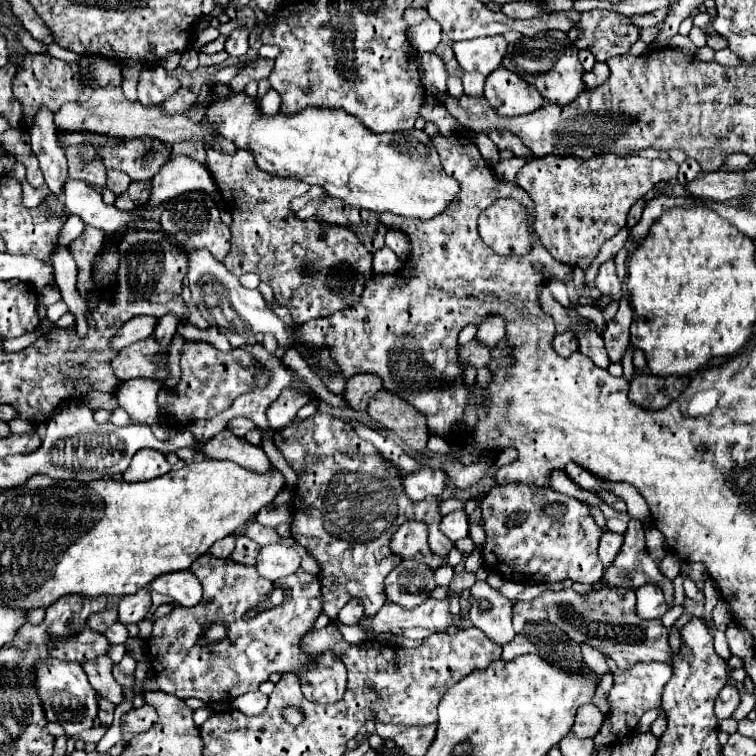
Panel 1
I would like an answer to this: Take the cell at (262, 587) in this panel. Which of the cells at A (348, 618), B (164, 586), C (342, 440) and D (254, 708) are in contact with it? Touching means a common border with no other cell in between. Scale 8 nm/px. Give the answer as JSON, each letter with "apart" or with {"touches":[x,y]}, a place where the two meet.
{"A":"apart","B":{"touches":[201,588]},"C":{"touches":[320,597]},"D":{"touches":[243,693]}}

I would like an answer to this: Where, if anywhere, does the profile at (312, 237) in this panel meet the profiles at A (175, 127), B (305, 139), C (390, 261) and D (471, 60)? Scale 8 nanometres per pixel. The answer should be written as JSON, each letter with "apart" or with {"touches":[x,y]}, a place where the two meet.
{"A":{"touches":[221,152]},"B":{"touches":[272,172]},"C":{"touches":[372,262]},"D":"apart"}

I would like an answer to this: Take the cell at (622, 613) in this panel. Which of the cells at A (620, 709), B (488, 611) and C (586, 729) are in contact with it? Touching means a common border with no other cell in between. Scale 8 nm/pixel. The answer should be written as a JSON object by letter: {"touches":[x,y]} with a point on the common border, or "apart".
{"A":{"touches":[646,662]},"B":{"touches":[511,617]},"C":"apart"}

